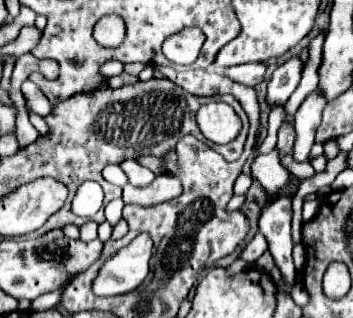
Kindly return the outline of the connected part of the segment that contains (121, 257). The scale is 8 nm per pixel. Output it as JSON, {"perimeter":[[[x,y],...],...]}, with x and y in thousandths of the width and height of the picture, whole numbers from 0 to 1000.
{"perimeter":[[[391,736],[363,774],[317,805],[266,881],[266,925],[323,931],[391,906],[425,855],[431,755],[419,736]]]}

